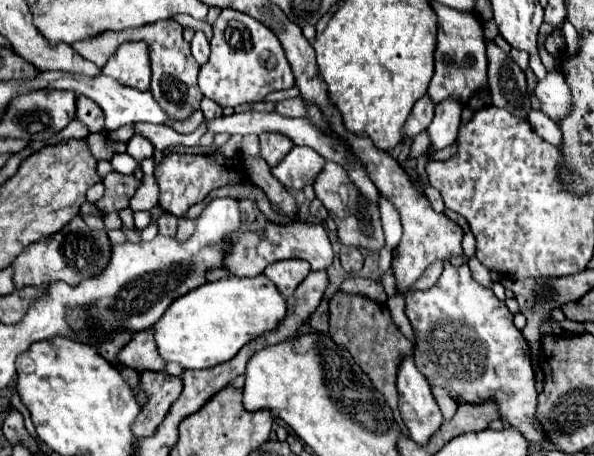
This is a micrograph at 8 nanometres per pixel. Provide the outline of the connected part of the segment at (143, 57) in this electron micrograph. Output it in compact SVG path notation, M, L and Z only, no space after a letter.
M130 41L124 43L116 55L102 69L104 75L120 81L122 85L136 87L138 91L148 91L150 87L150 57L146 43Z

